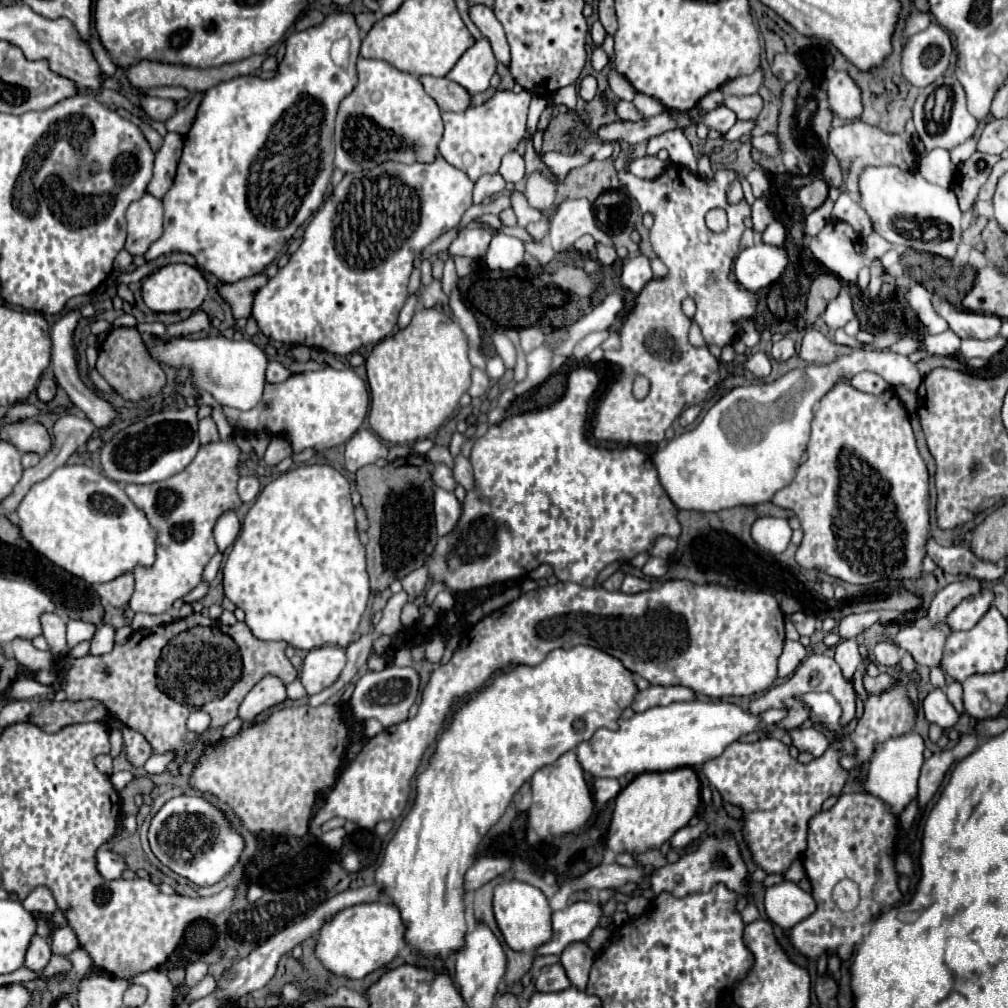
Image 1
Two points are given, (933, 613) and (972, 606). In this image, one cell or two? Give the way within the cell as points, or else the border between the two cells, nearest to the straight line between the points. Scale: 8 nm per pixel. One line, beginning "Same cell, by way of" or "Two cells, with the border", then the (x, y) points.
Two cells, with the border (940, 626), (945, 622), (948, 613), (951, 613), (952, 609), (955, 609), (956, 605), (960, 604), (960, 601), (980, 593), (981, 590)

